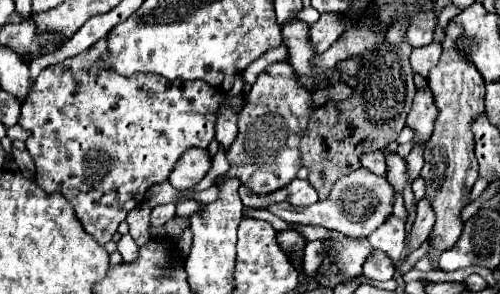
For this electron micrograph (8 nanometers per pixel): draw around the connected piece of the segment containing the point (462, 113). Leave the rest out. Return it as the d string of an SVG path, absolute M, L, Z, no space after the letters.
M454 20L448 22L444 28L444 40L442 44L442 56L440 62L430 70L428 74L428 88L432 90L434 104L438 108L438 116L434 120L434 132L430 142L424 146L424 168L420 172L420 178L426 182L426 194L424 198L430 200L432 210L436 214L434 228L428 236L430 250L428 258L434 264L434 270L440 270L438 258L442 252L450 250L464 228L464 222L460 220L460 212L466 204L470 204L470 190L474 182L478 180L478 162L474 156L474 134L472 134L472 122L478 114L482 114L484 108L484 80L478 74L474 62L470 62L460 50L458 50L458 38L464 34L462 26Z

